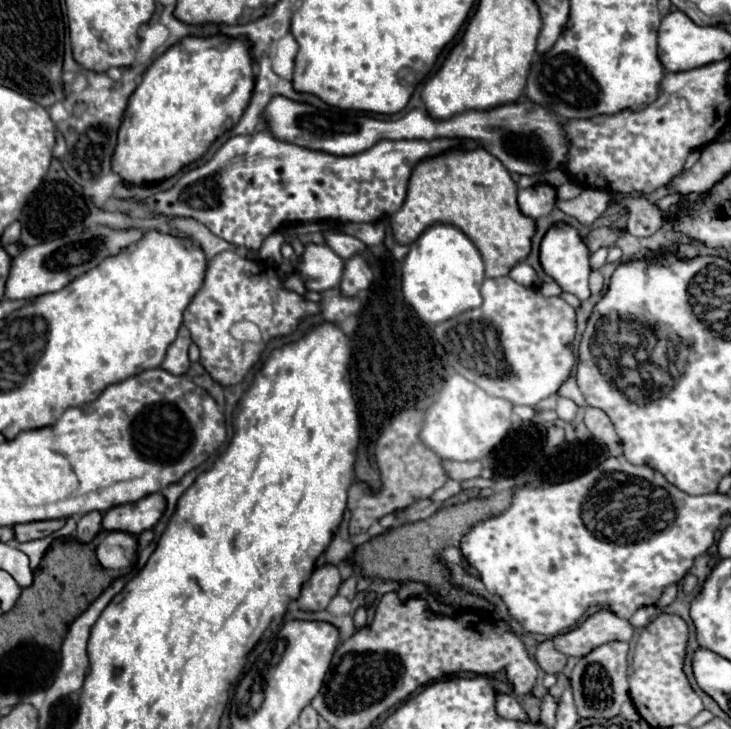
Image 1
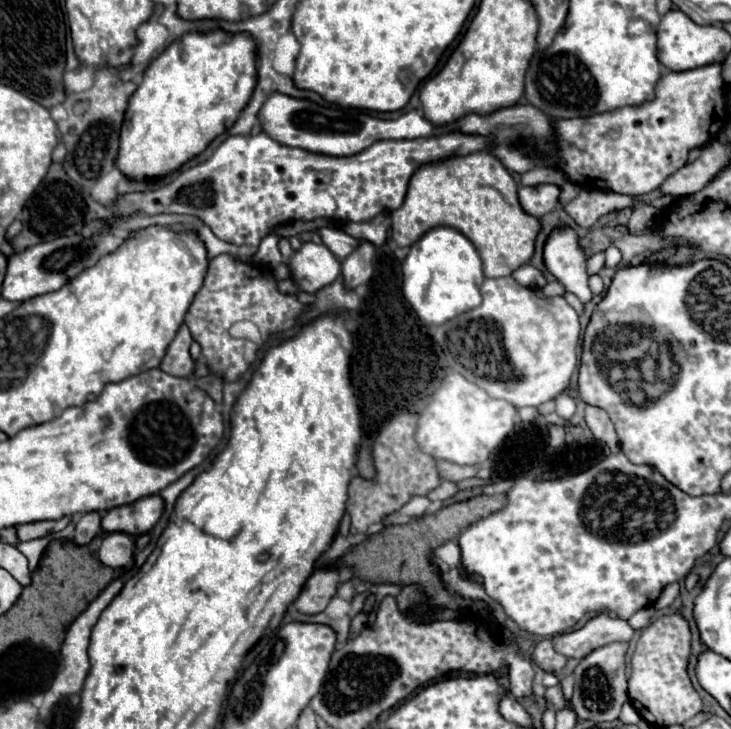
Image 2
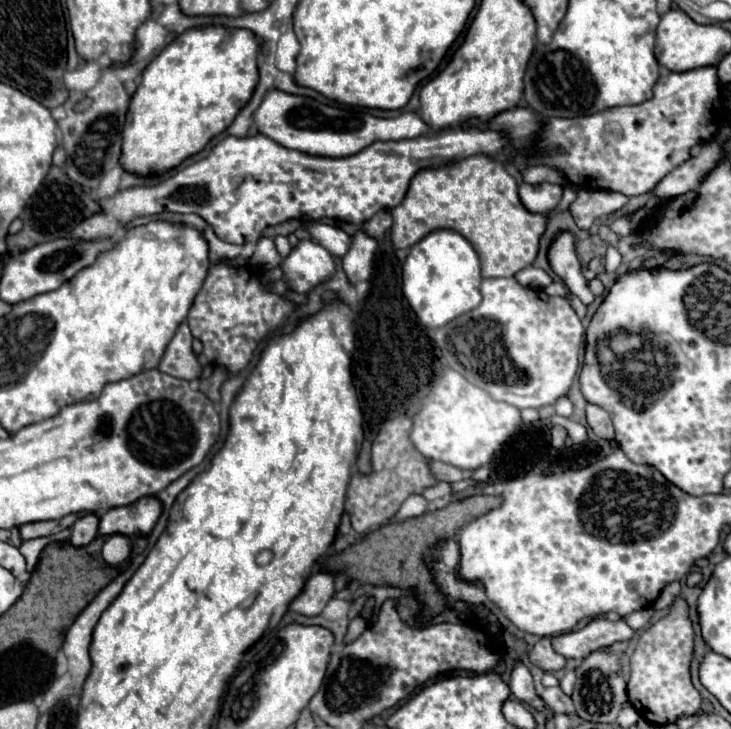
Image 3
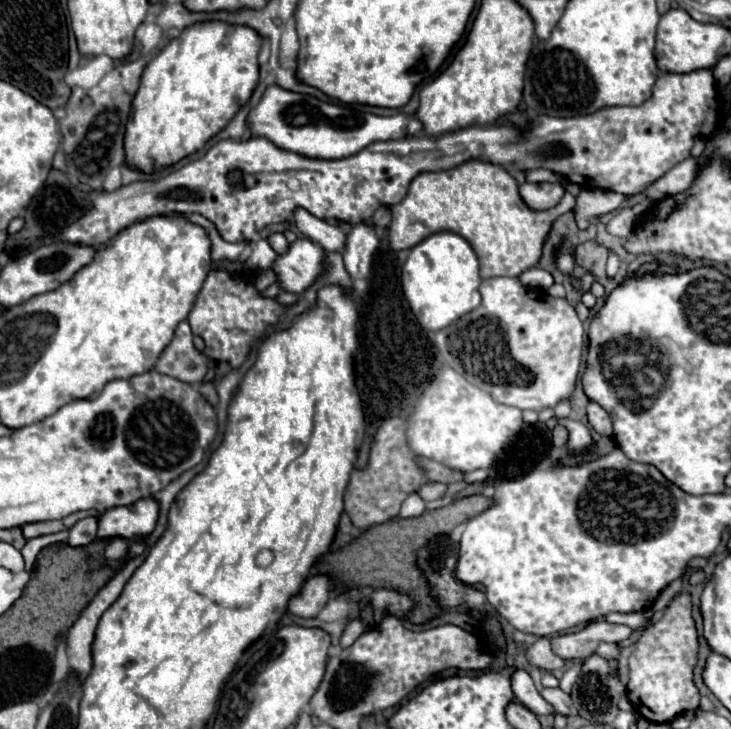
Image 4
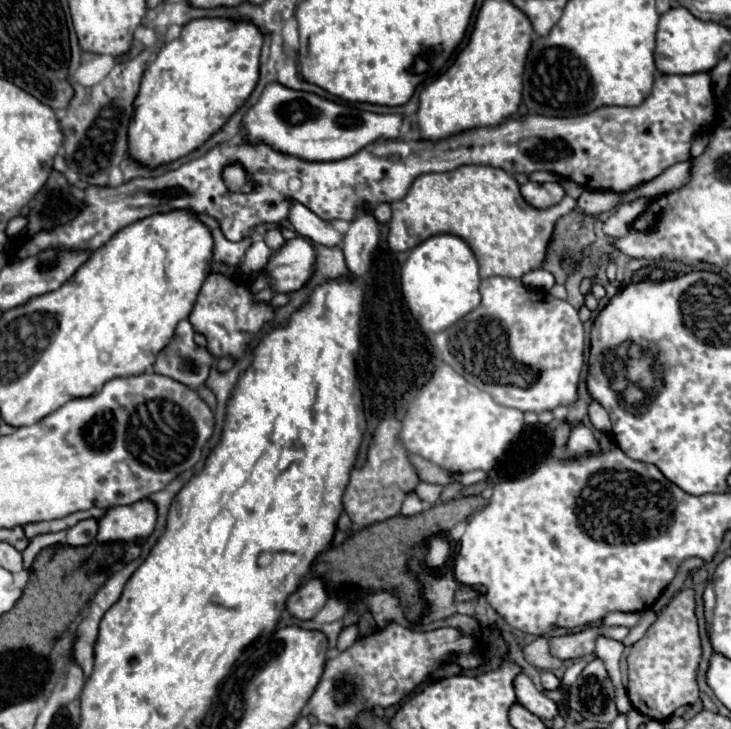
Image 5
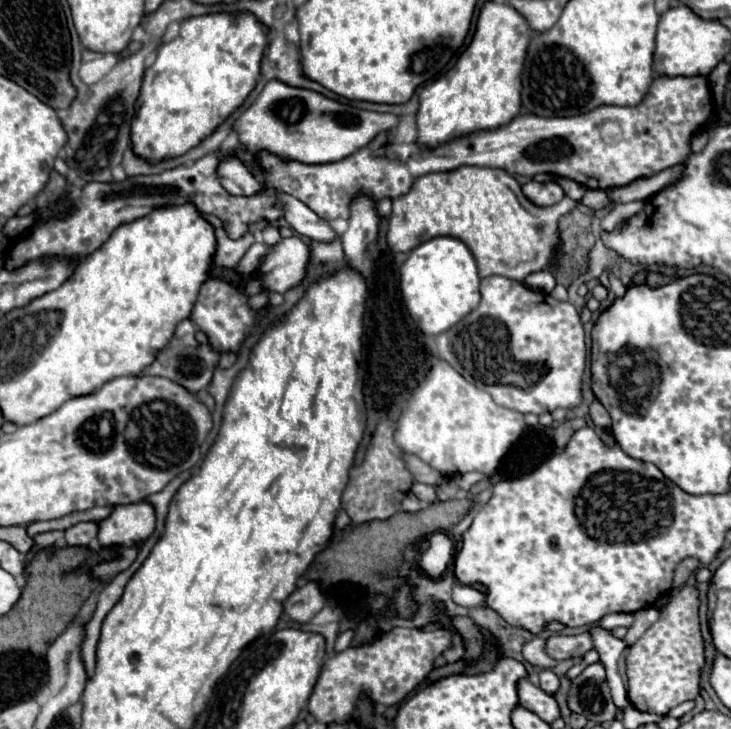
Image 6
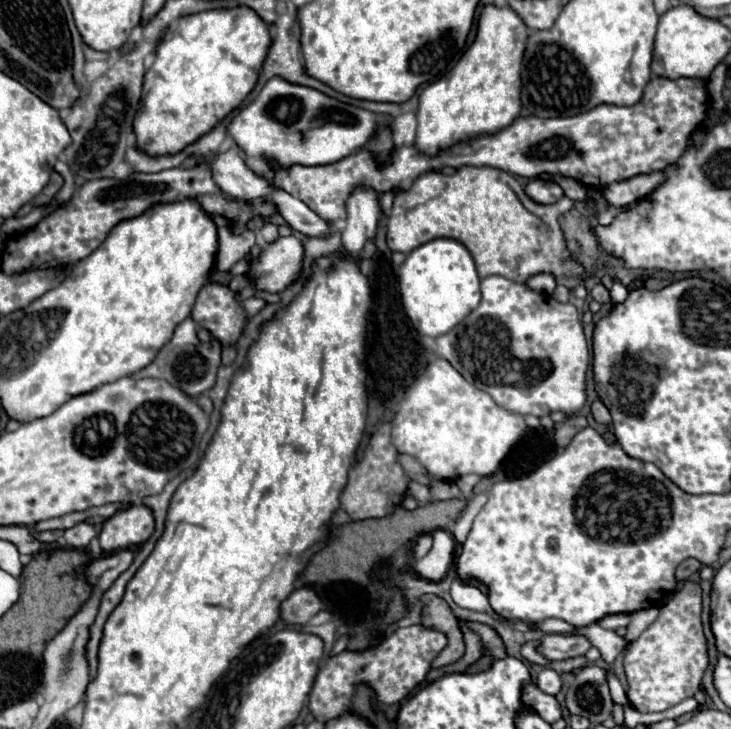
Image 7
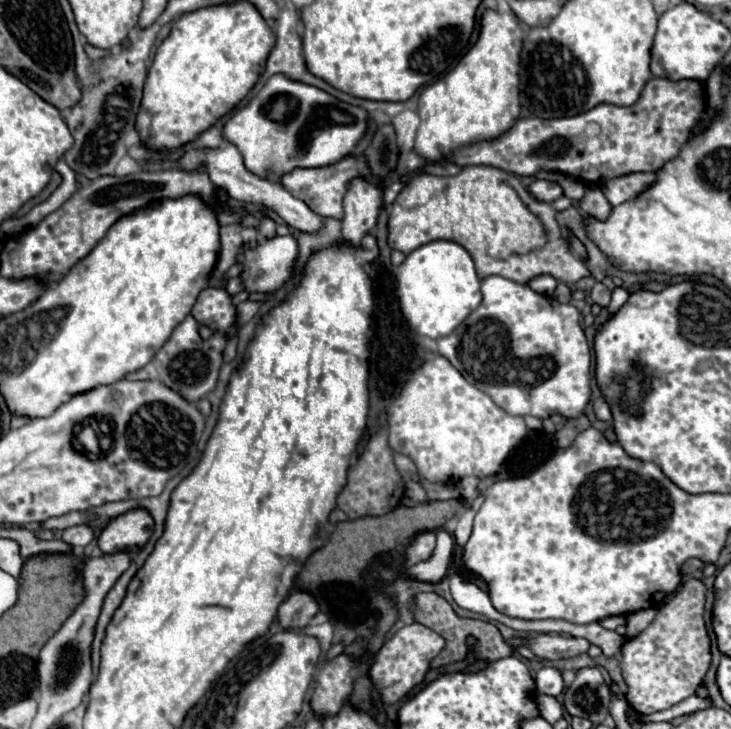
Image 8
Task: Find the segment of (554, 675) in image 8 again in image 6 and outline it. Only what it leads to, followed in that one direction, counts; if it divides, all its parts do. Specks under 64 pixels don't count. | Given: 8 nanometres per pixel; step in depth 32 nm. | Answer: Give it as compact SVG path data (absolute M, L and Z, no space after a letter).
M542 670L540 672L540 688L544 692L554 694L558 690L558 686L560 686L560 680L558 680L558 676L552 670Z

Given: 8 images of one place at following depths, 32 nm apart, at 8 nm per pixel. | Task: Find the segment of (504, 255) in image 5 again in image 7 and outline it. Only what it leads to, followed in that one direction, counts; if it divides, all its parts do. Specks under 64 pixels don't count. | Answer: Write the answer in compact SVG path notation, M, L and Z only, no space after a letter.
M462 166L454 174L424 174L418 176L408 192L400 192L394 198L392 212L388 216L388 246L394 252L408 254L412 248L434 240L436 236L448 236L460 240L476 260L476 270L480 278L498 274L514 282L526 282L528 276L538 272L550 272L554 276L580 276L582 266L570 256L566 250L566 242L562 230L558 226L558 218L574 208L574 200L562 198L556 204L542 206L532 202L526 194L522 184L508 172L498 168L476 168L476 166Z

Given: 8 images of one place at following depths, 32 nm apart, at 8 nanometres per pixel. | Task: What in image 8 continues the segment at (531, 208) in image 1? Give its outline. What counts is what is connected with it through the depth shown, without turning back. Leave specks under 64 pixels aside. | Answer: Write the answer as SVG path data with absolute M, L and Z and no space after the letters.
M534 180L528 186L528 192L540 202L554 202L562 196L562 188L556 182L548 182L548 180Z

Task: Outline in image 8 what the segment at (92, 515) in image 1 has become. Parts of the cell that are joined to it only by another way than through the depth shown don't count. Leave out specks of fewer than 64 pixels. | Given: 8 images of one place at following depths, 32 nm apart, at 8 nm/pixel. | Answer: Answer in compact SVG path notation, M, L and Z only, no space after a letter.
M78 524L78 526L72 526L72 528L64 530L62 540L66 544L70 544L72 548L84 548L94 540L94 530L88 524Z

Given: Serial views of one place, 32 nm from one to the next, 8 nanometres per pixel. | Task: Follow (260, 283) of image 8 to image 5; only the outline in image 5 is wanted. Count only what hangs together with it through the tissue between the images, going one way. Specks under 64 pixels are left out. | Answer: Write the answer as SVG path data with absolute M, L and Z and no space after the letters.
M306 238L286 240L286 244L274 252L266 272L272 278L272 286L278 292L296 292L308 284L318 260L316 246Z

